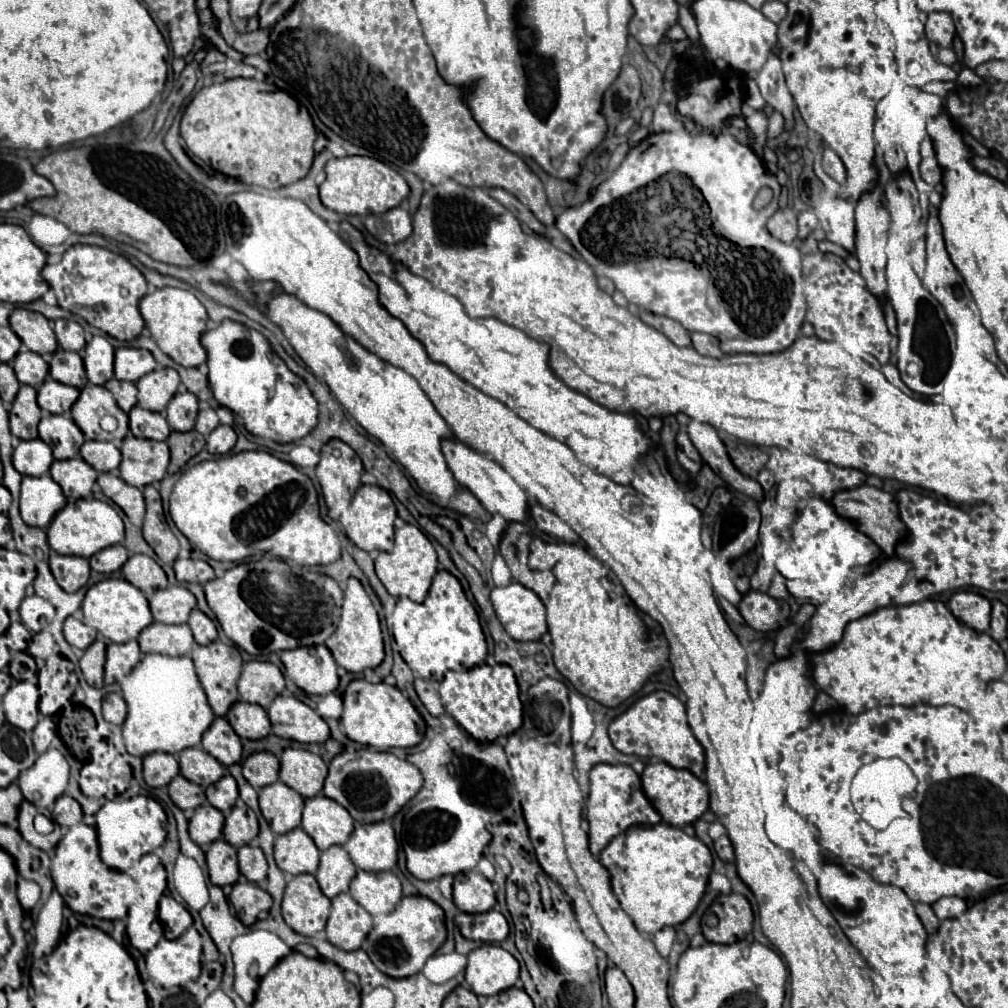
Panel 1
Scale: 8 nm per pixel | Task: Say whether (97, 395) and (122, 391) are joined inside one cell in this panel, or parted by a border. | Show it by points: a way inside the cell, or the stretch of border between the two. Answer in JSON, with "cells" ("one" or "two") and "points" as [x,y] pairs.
{"cells":"two","points":[[105,385],[105,388],[113,395],[117,406],[125,414],[128,414]]}

